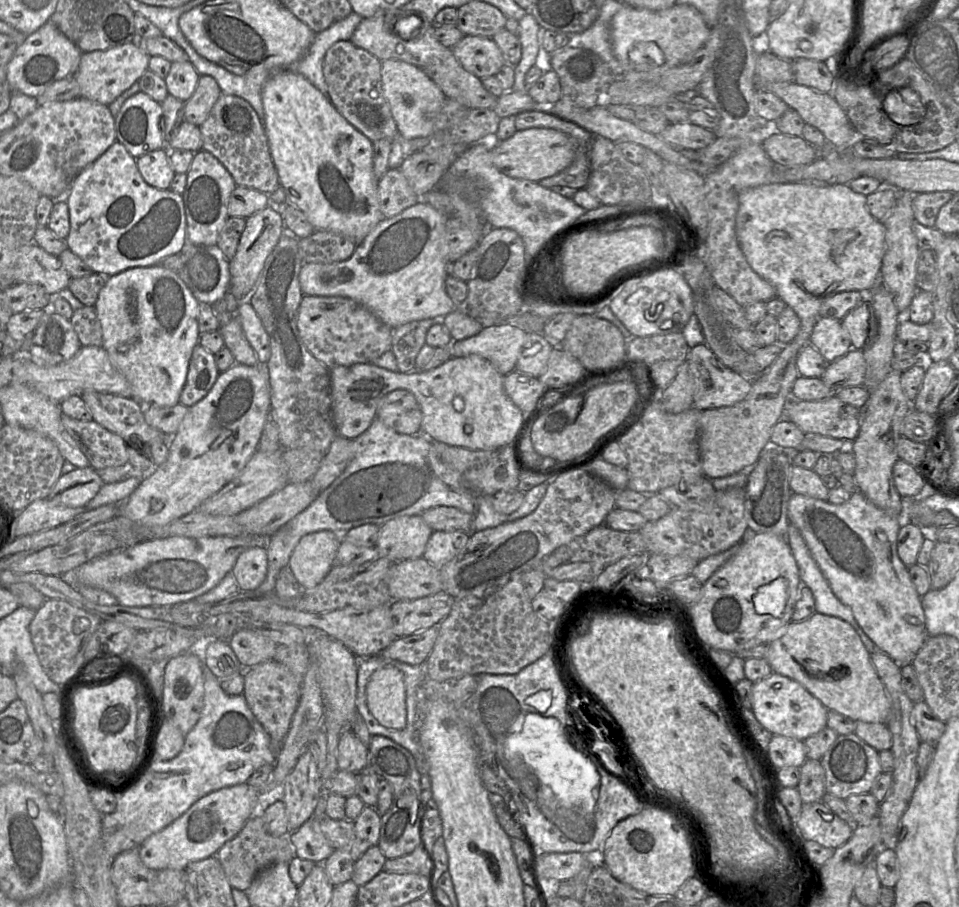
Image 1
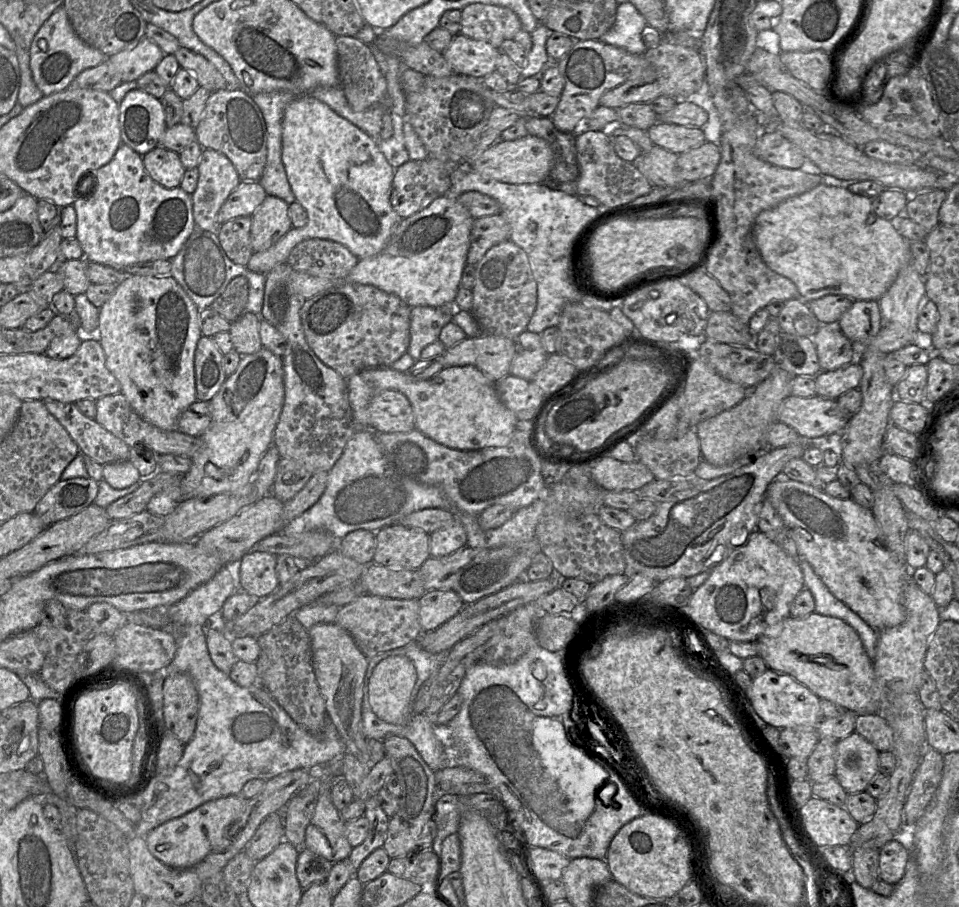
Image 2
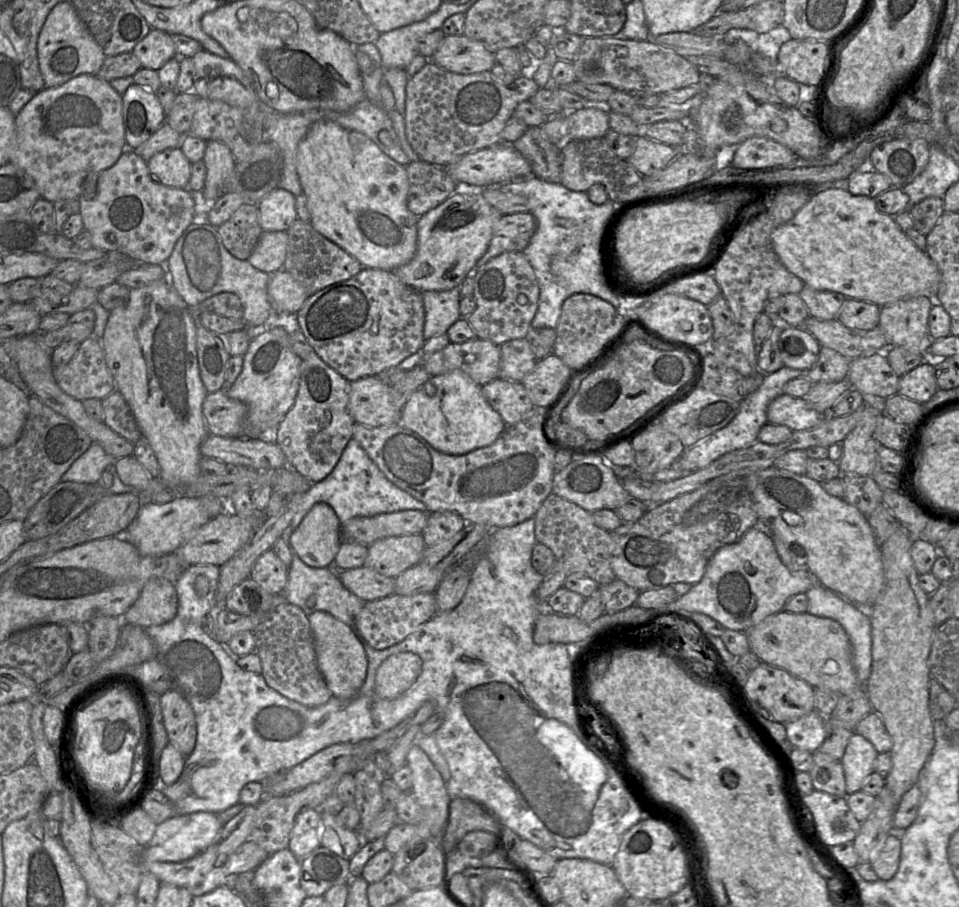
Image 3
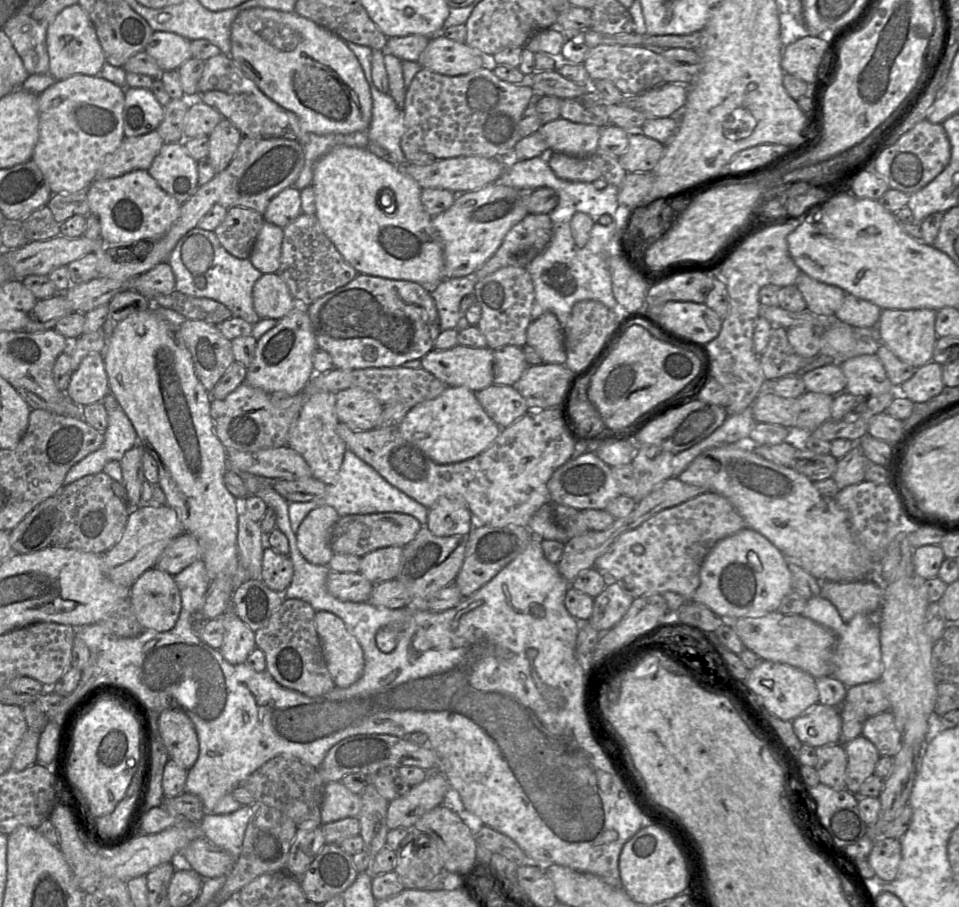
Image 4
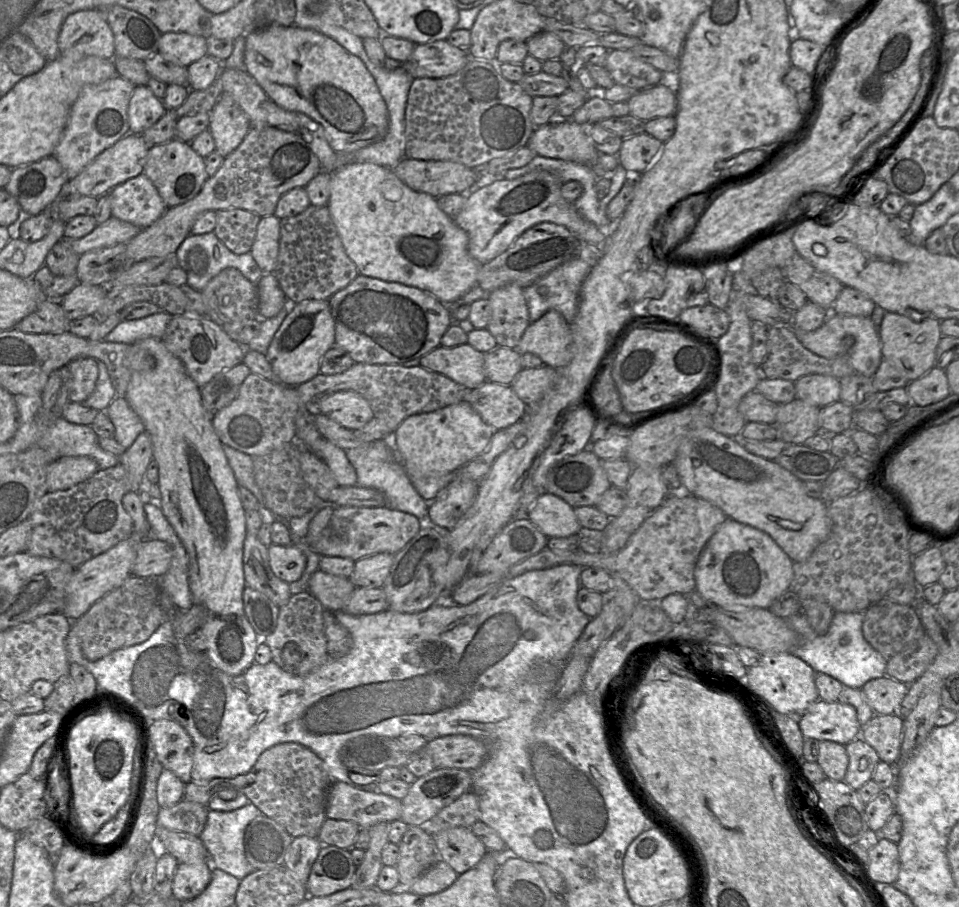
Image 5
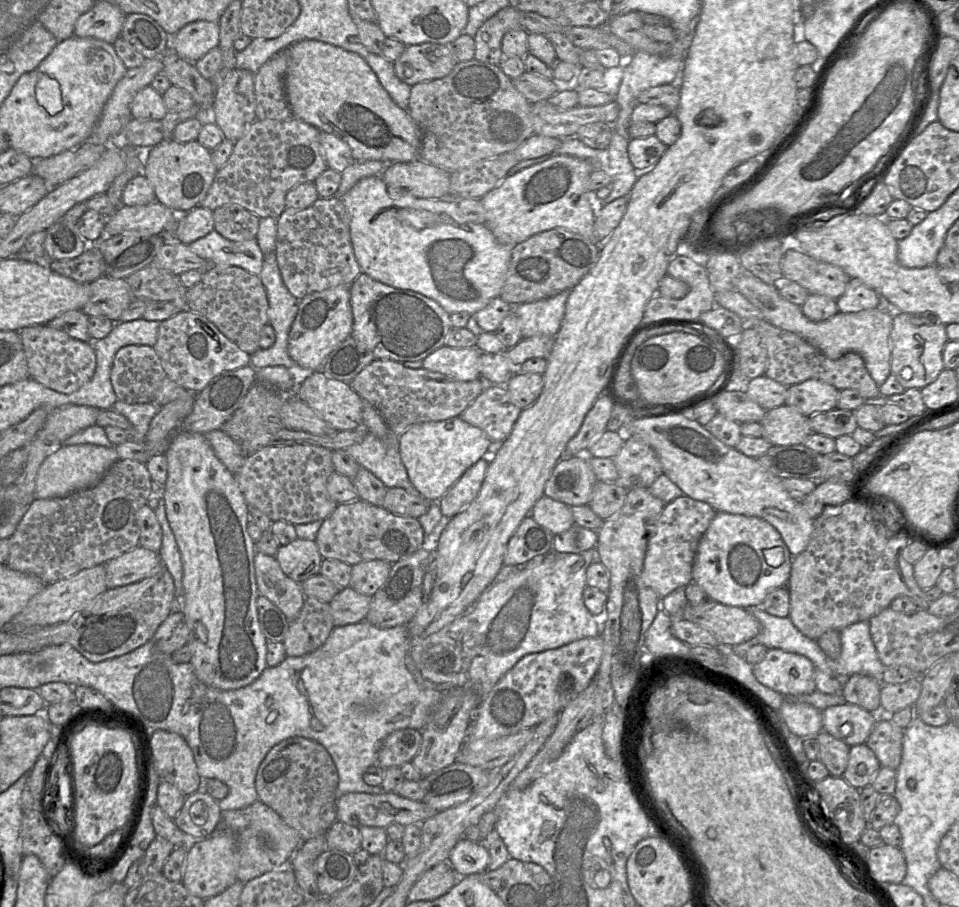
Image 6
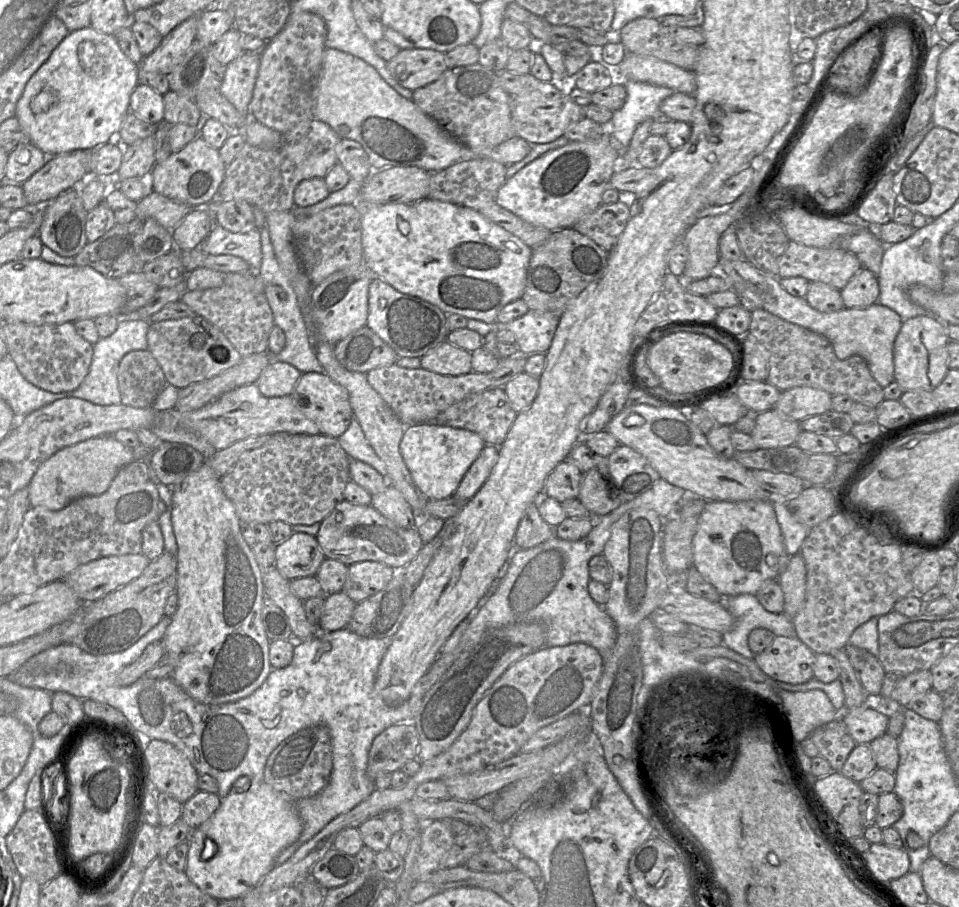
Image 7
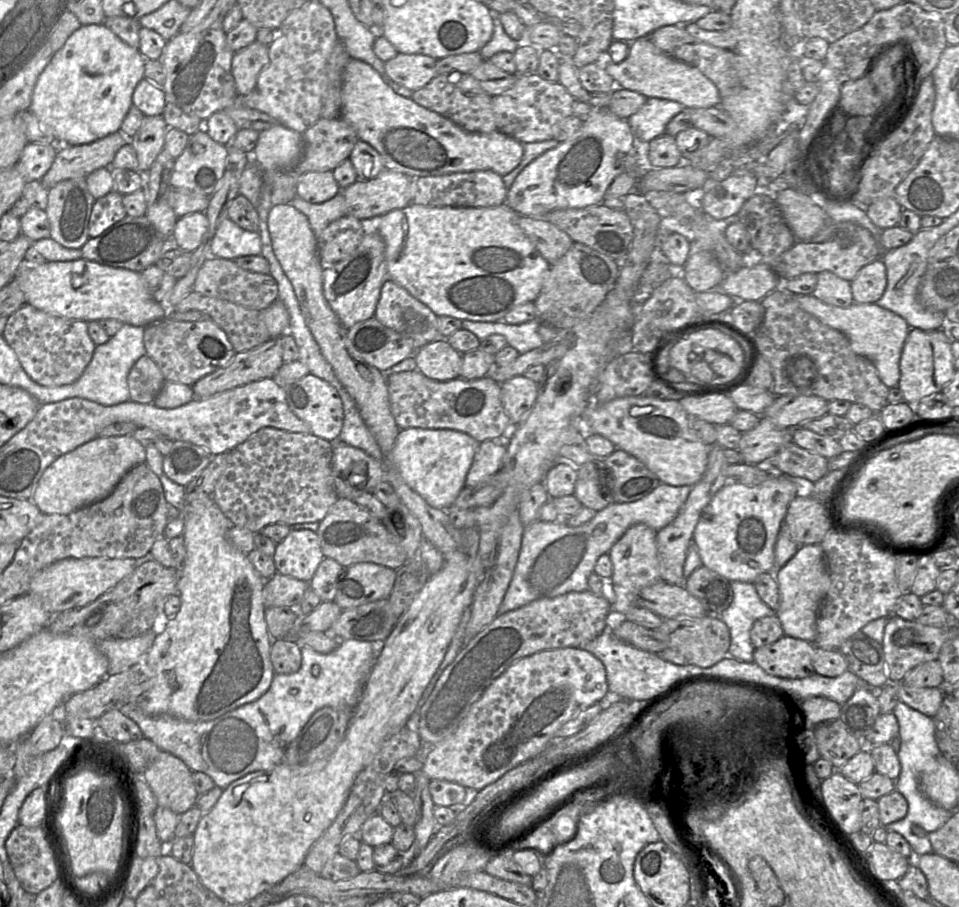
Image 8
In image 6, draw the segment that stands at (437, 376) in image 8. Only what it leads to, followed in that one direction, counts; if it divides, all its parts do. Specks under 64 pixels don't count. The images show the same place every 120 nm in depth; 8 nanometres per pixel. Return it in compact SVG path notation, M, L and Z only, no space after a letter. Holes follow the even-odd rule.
M444 345L422 360L422 368L458 381L474 381L480 378L480 350L477 347L451 348Z

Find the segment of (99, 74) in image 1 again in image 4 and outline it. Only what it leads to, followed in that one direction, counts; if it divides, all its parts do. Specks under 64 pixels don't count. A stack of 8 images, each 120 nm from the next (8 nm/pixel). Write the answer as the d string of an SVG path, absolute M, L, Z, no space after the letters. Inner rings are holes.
M155 31L145 52L155 59L163 71L178 70L192 58L190 41L175 33Z

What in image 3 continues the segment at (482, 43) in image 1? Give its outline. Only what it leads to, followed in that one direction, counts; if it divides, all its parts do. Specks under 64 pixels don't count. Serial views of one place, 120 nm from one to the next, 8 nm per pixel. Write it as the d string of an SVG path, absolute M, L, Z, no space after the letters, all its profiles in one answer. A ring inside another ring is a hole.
M446 35L428 61L458 74L490 71L496 64L495 53L465 35Z

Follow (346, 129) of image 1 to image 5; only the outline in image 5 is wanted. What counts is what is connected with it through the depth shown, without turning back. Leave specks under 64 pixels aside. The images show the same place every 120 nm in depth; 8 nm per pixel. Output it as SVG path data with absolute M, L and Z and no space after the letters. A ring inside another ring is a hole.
M354 162L334 170L331 173L330 196L326 205L344 250L357 267L360 275L419 288L435 296L443 304L452 304L456 302L477 285L477 275L481 268L481 264L474 259L468 251L469 239L467 233L439 208L435 197L427 193L412 190L394 174L392 169L370 162ZM275 215L261 217L250 250L264 273L273 273L277 264L280 240L280 219Z

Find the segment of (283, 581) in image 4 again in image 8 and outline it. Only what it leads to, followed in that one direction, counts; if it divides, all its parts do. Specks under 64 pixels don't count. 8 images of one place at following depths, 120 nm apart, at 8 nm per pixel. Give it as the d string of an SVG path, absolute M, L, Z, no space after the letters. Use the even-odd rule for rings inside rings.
M293 529L277 544L274 562L278 574L310 583L325 558L316 532Z

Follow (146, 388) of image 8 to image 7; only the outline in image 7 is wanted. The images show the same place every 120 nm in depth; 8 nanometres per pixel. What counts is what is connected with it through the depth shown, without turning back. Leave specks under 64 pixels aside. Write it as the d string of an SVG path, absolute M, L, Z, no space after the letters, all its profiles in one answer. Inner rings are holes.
M149 350L127 353L117 369L121 404L149 408L167 385L164 372Z

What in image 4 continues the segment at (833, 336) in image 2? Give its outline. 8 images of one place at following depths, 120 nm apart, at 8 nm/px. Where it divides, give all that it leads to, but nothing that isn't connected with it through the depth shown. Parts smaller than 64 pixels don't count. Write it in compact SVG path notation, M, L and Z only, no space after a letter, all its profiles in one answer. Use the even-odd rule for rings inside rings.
M831 363L801 375L806 391L836 396L846 391L846 377L839 363Z

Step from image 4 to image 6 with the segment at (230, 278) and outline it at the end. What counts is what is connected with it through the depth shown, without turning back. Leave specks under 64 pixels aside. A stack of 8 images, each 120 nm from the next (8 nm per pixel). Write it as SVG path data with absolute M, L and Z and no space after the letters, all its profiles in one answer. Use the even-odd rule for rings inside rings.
M213 229L206 236L186 245L206 260L210 268L237 266L256 276L262 271L264 255L256 237L247 241L231 241Z

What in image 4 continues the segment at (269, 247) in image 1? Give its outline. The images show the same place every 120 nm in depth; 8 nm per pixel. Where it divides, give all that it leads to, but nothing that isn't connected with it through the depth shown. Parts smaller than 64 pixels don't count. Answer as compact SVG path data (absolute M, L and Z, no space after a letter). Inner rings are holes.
M289 187L280 191L270 200L262 216L264 221L284 228L301 213L300 190Z

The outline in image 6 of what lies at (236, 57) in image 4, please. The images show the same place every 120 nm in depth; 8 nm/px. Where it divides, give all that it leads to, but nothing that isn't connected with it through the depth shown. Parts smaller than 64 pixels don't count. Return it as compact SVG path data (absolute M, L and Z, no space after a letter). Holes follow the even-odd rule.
M300 40L291 44L288 48L288 68L284 79L285 95L289 107L294 118L298 118L305 123L313 125L320 131L327 132L346 142L351 149L352 156L355 161L379 160L387 164L394 162L411 162L419 158L421 148L421 131L410 117L407 110L401 109L389 96L387 91L379 82L378 77L370 68L367 62L358 54L349 52L340 47L334 46L329 43L317 40Z

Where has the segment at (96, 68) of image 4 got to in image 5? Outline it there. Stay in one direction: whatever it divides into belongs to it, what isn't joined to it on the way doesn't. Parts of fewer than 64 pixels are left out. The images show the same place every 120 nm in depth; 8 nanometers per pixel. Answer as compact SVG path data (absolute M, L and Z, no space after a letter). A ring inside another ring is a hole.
M96 9L67 16L58 37L59 56L78 61L85 56L115 57L114 34L104 14Z

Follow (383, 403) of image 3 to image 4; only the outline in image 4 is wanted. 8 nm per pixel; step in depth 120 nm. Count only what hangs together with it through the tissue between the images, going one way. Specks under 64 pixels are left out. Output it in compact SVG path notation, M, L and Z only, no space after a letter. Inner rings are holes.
M359 387L336 394L336 413L340 423L353 430L373 430L380 425L384 405Z

